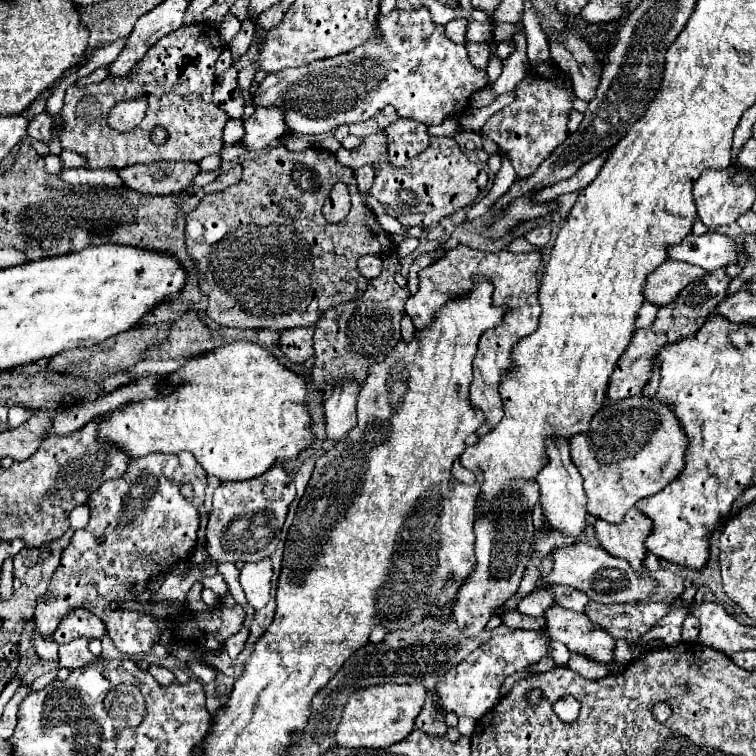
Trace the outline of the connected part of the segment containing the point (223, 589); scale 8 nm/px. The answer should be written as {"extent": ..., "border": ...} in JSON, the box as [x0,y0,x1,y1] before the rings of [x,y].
{"extent":[202,574,228,596],"border":[[[216,574],[216,576],[212,576],[212,578],[204,578],[202,580],[202,584],[206,586],[206,588],[210,588],[212,592],[216,592],[218,596],[224,596],[226,592],[228,592],[228,586],[226,586],[226,582],[224,582],[224,578],[220,576],[220,574]]]}

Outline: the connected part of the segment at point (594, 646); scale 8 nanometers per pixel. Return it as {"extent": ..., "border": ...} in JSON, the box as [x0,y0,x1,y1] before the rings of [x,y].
{"extent":[546,604,614,662],"border":[[[554,604],[546,610],[546,630],[552,640],[568,646],[570,652],[580,652],[598,662],[610,662],[614,640],[608,632],[594,626],[584,612],[574,612]]]}

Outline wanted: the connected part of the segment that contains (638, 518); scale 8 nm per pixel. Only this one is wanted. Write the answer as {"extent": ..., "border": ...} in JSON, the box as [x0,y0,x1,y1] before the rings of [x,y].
{"extent":[594,508,652,570],"border":[[[630,508],[628,516],[620,524],[610,524],[606,520],[594,520],[594,532],[600,546],[620,558],[626,558],[632,568],[642,570],[642,560],[646,556],[646,538],[652,530],[652,520],[638,508]]]}

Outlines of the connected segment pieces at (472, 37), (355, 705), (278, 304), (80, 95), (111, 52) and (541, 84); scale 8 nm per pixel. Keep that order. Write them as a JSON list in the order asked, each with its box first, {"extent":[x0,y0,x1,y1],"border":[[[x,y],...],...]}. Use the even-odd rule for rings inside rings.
[{"extent":[466,18,496,46],"border":[[[468,18],[468,30],[466,30],[466,44],[468,42],[492,42],[492,46],[496,46],[494,36],[490,34],[490,24],[484,22],[476,22],[472,18]]]},{"extent":[336,684,426,748],"border":[[[378,684],[358,690],[350,696],[340,726],[336,730],[336,744],[344,748],[388,748],[402,742],[414,730],[414,720],[426,702],[426,688],[414,684]]]},{"extent":[186,146,394,332],"border":[[[276,146],[264,154],[258,154],[256,158],[246,158],[242,162],[242,180],[236,186],[206,194],[196,210],[186,216],[186,250],[200,274],[198,288],[208,296],[206,314],[220,326],[252,330],[266,328],[280,332],[288,328],[316,326],[320,316],[324,316],[330,306],[358,300],[368,286],[368,278],[362,276],[356,266],[358,258],[364,254],[390,256],[394,250],[390,234],[380,226],[376,214],[366,206],[366,198],[368,192],[358,190],[354,170],[342,166],[328,150],[308,148],[304,152],[290,152],[284,146]],[[296,164],[312,166],[312,170],[320,176],[320,192],[306,194],[292,184],[290,174]],[[338,180],[348,184],[352,208],[346,220],[330,224],[322,214],[322,206]],[[282,198],[298,200],[298,204],[302,206],[298,220],[286,220],[280,214],[278,202]]]},{"extent":[58,24,228,168],"border":[[[212,24],[182,26],[160,38],[148,48],[146,56],[120,80],[106,78],[86,88],[70,86],[66,90],[64,108],[60,112],[62,130],[58,132],[64,150],[72,150],[86,158],[86,168],[126,168],[132,164],[152,164],[158,160],[192,160],[200,162],[208,154],[216,154],[222,142],[222,128],[228,114],[212,100],[214,62],[222,52],[218,30]],[[144,98],[148,102],[144,120],[126,132],[108,126],[108,114],[118,102]],[[164,126],[168,138],[164,144],[152,140],[152,130]]]},{"extent":[78,40,124,76],"border":[[[114,40],[114,42],[100,44],[100,48],[96,48],[92,52],[92,56],[88,58],[88,62],[78,70],[78,76],[90,76],[94,70],[110,64],[120,54],[122,48],[124,48],[124,40]]]},{"extent":[480,70,576,178],"border":[[[530,70],[526,78],[514,90],[514,102],[488,118],[484,128],[480,130],[484,138],[498,144],[504,156],[512,162],[518,178],[528,178],[536,172],[540,162],[566,140],[568,136],[568,118],[572,108],[572,100],[576,98],[572,90],[572,80],[568,72],[558,70],[554,78],[542,76],[538,70]]]}]

